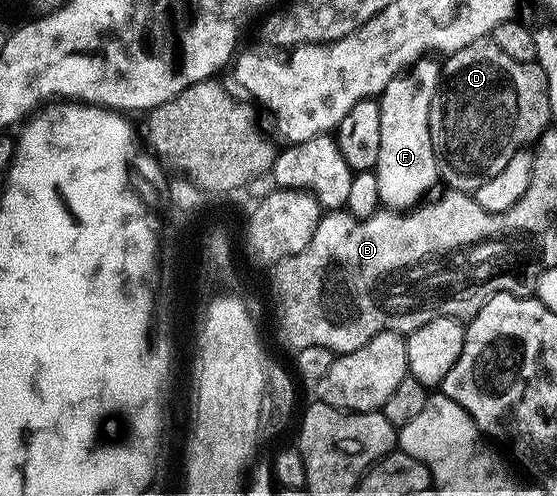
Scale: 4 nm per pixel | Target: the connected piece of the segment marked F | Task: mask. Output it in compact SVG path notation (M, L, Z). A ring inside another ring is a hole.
M431 57L420 59L405 74L394 79L377 99L381 113L381 149L377 152L377 165L373 169L375 191L380 204L395 213L414 208L418 204L415 202L434 183L440 182L433 141L429 137L429 121L441 70L440 64L433 60Z

